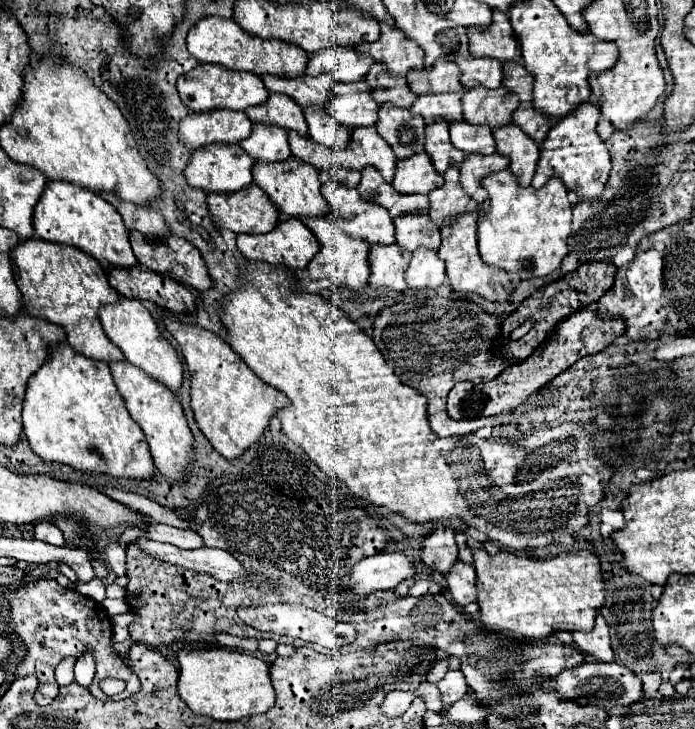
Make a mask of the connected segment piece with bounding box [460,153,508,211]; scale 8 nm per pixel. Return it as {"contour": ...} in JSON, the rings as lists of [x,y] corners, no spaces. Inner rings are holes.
{"contour":[[[494,153],[494,155],[468,155],[466,161],[462,163],[460,185],[472,199],[478,201],[482,211],[490,209],[490,199],[482,187],[482,179],[496,173],[496,171],[504,171],[504,169],[508,169],[508,159],[498,153]]]}

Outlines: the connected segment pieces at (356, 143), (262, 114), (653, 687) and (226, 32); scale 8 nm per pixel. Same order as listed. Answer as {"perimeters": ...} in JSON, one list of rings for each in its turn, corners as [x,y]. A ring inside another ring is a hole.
{"perimeters":[[[[362,127],[362,131],[352,131],[350,147],[346,147],[346,151],[334,151],[334,161],[340,167],[356,171],[362,171],[364,167],[376,167],[388,183],[392,183],[396,173],[394,153],[374,127]]],[[[270,95],[262,107],[248,107],[246,115],[252,123],[274,125],[286,131],[296,131],[302,137],[308,137],[304,113],[298,111],[298,107],[290,103],[290,99],[282,99],[282,95]]],[[[646,673],[642,683],[644,683],[644,697],[654,697],[654,693],[660,687],[660,675],[658,673]]],[[[218,17],[202,19],[202,23],[198,23],[194,31],[190,31],[188,51],[194,59],[198,59],[198,63],[214,63],[230,71],[248,71],[258,77],[276,75],[294,79],[298,75],[304,75],[308,65],[308,55],[302,49],[274,39],[250,37],[246,31],[242,31],[242,27],[238,27],[238,23],[234,23],[234,19],[218,19]]]]}

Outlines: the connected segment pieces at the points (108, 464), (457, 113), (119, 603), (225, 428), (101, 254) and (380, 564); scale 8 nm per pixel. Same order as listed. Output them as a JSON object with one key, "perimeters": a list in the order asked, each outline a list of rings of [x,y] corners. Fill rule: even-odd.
{"perimeters":[[[[68,343],[56,345],[50,353],[48,363],[44,363],[28,381],[22,419],[24,419],[24,437],[28,439],[32,451],[46,463],[62,463],[78,471],[106,473],[112,477],[138,479],[138,481],[154,477],[156,467],[152,463],[148,443],[138,423],[130,417],[128,409],[124,407],[124,401],[112,381],[110,367],[102,361],[90,361],[74,353]]],[[[422,95],[410,109],[412,113],[420,113],[424,123],[430,125],[434,121],[456,123],[462,121],[462,95]]],[[[104,599],[102,605],[106,607],[108,615],[116,615],[116,613],[126,613],[130,607],[126,603],[126,599]]],[[[166,317],[164,325],[182,347],[182,355],[188,365],[192,383],[190,405],[194,409],[198,427],[224,459],[238,459],[248,447],[252,447],[260,439],[260,435],[264,435],[270,419],[282,407],[288,407],[290,399],[258,379],[254,371],[240,359],[240,355],[212,331],[198,325],[182,323],[172,317]]],[[[48,181],[40,203],[34,207],[34,231],[36,237],[48,243],[60,243],[82,249],[86,255],[94,257],[106,267],[110,265],[132,269],[138,265],[122,217],[100,195],[84,191],[82,187],[74,187],[60,181]]],[[[378,553],[358,561],[350,573],[348,589],[356,595],[390,591],[402,579],[414,575],[412,559],[404,553]]]]}

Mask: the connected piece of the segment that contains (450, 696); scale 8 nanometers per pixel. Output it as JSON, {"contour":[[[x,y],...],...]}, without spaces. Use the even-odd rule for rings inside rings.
{"contour":[[[448,671],[444,679],[440,679],[436,685],[440,689],[440,701],[444,703],[444,707],[450,707],[468,693],[468,685],[464,685],[462,671]]]}

